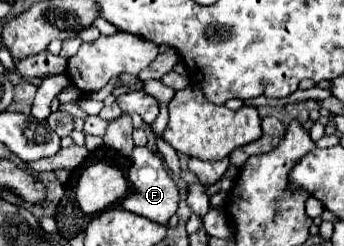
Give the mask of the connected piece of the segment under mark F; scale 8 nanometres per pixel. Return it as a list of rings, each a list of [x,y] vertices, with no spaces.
[[[135,148],[131,154],[131,168],[127,172],[129,182],[133,186],[133,194],[121,202],[125,210],[131,210],[137,216],[149,218],[157,224],[167,224],[167,220],[177,212],[179,206],[179,188],[169,176],[163,158],[157,152],[151,152],[149,148]]]

